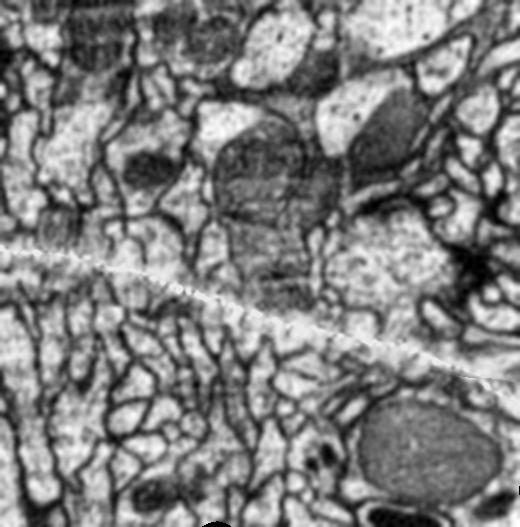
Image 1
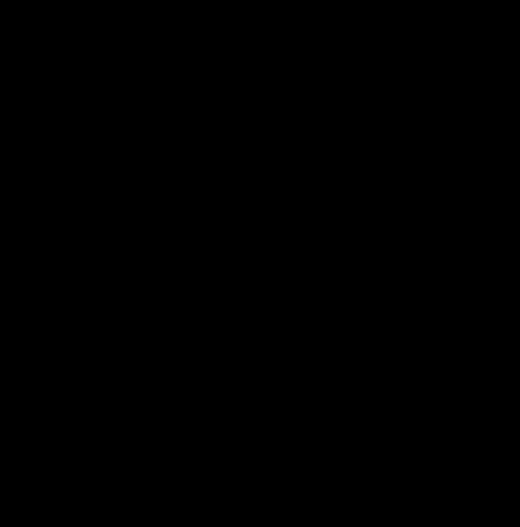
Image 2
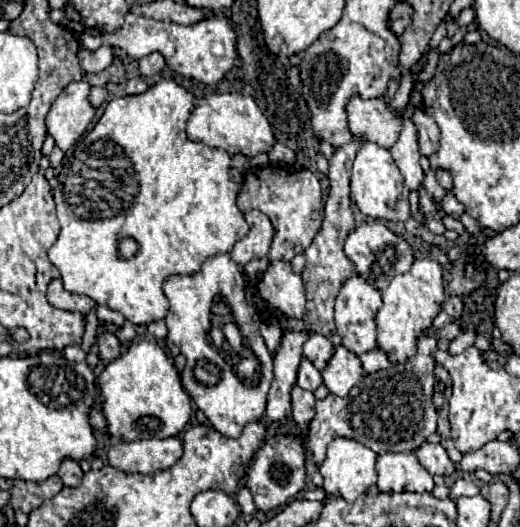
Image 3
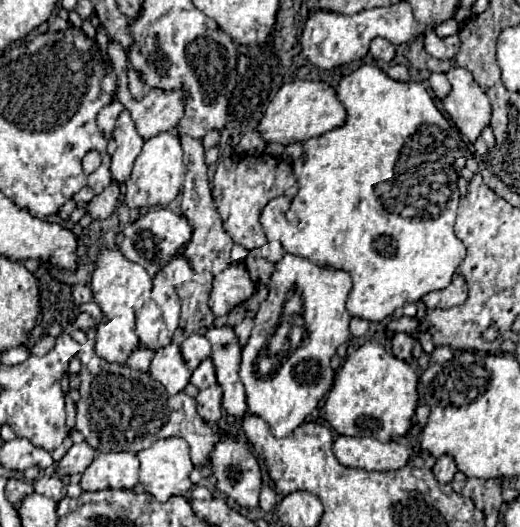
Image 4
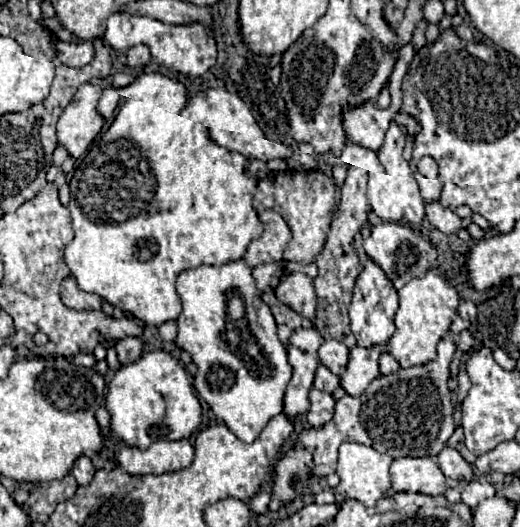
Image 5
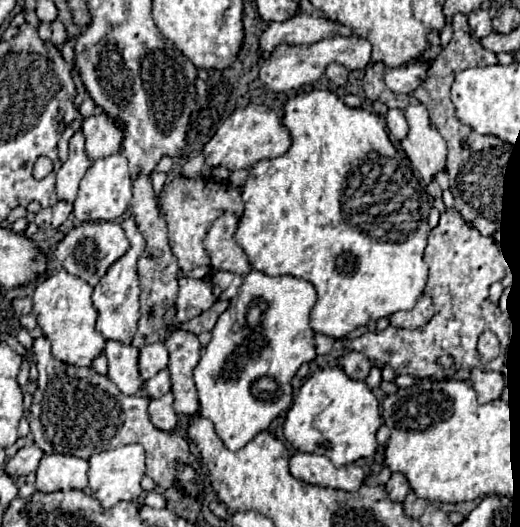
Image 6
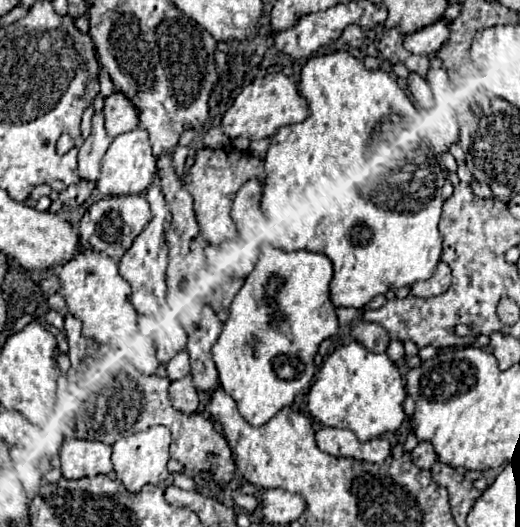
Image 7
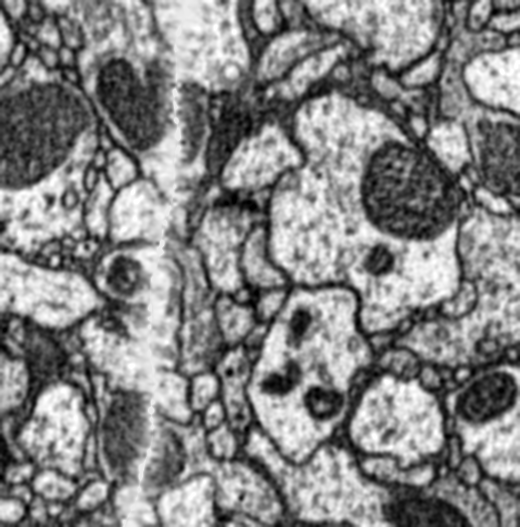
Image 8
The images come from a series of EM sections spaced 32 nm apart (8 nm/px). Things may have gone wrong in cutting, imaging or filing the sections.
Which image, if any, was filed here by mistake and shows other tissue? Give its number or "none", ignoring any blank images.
1

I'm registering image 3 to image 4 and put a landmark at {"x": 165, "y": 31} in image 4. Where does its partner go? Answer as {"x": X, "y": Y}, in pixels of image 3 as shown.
{"x": 369, "y": 43}

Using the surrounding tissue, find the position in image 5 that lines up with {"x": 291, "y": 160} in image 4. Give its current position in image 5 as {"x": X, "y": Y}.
{"x": 258, "y": 175}

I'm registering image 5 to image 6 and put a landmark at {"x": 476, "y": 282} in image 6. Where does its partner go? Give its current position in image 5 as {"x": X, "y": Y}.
{"x": 16, "y": 258}

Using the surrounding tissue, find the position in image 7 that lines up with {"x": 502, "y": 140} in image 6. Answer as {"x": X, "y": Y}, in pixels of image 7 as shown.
{"x": 512, "y": 105}

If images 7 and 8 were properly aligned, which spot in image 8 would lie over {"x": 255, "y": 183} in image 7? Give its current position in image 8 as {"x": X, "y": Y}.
{"x": 261, "y": 233}

